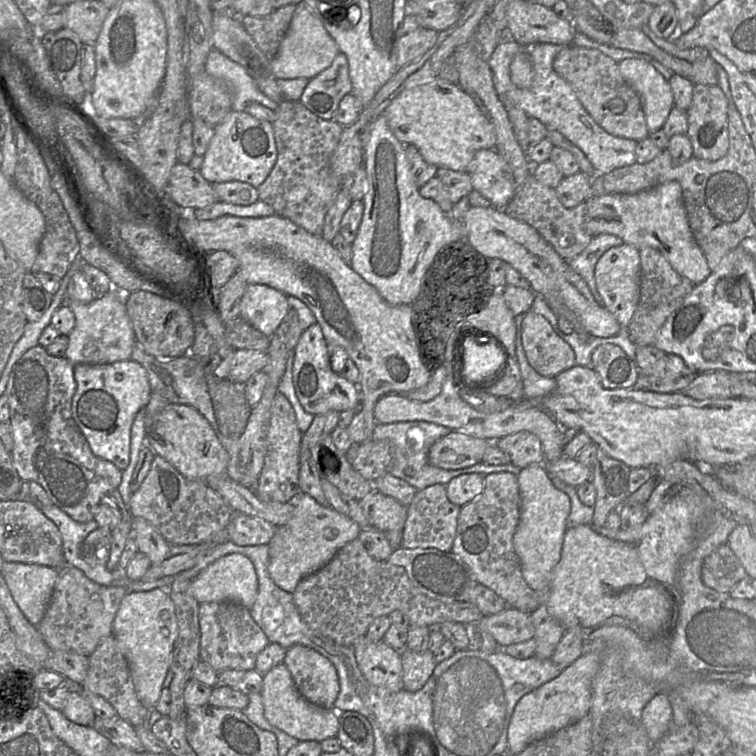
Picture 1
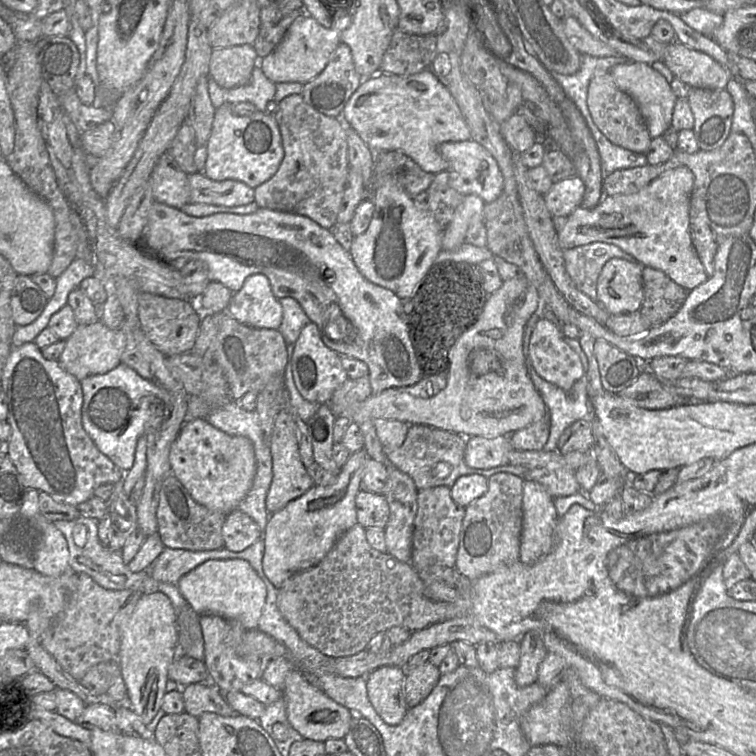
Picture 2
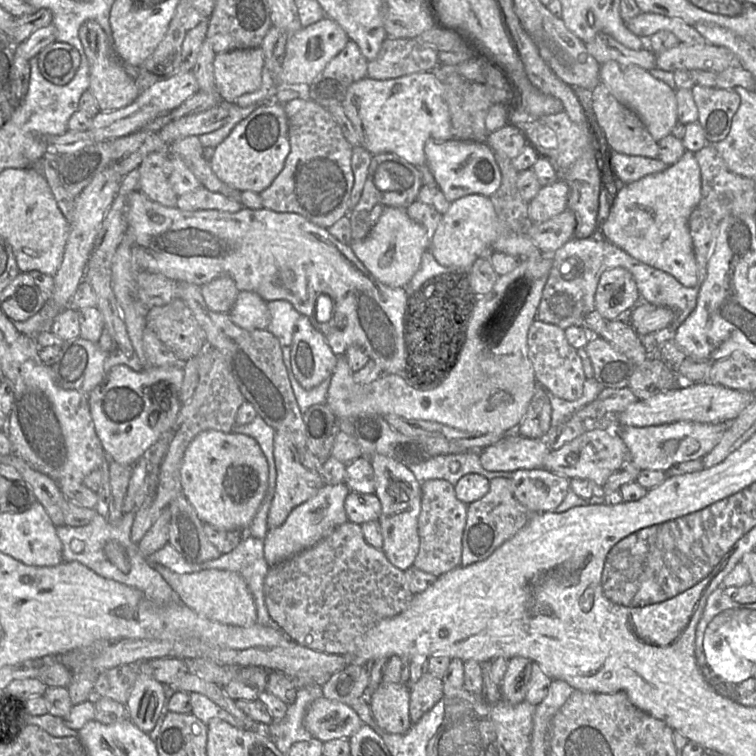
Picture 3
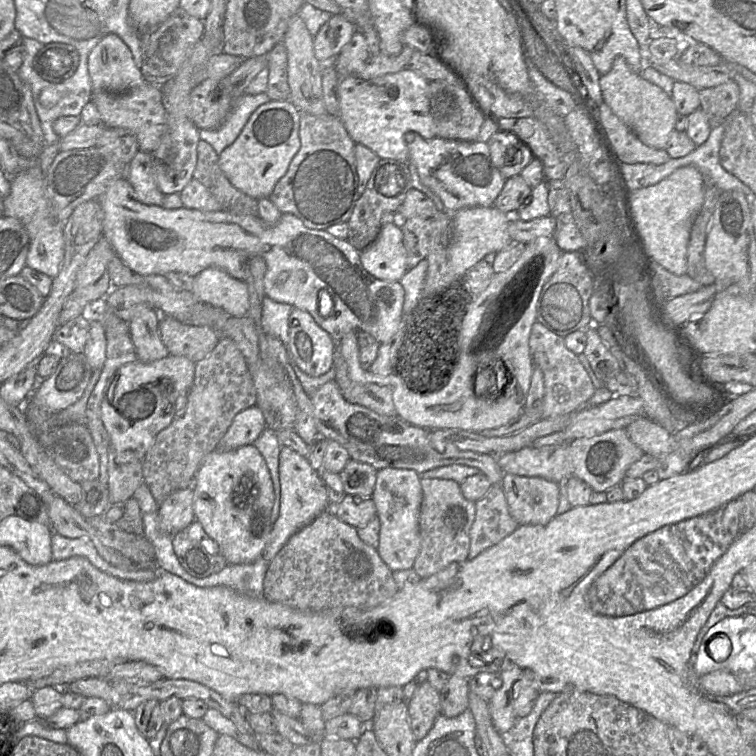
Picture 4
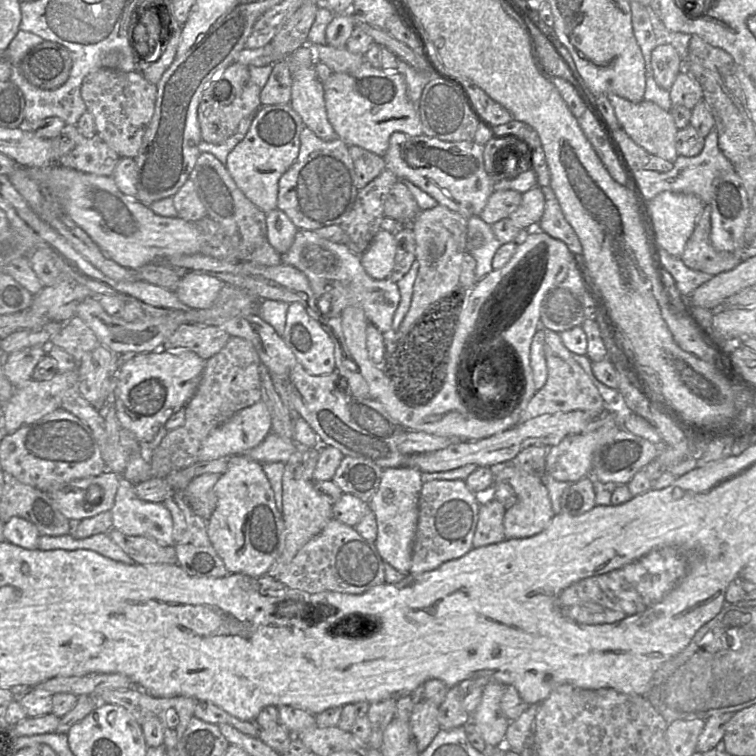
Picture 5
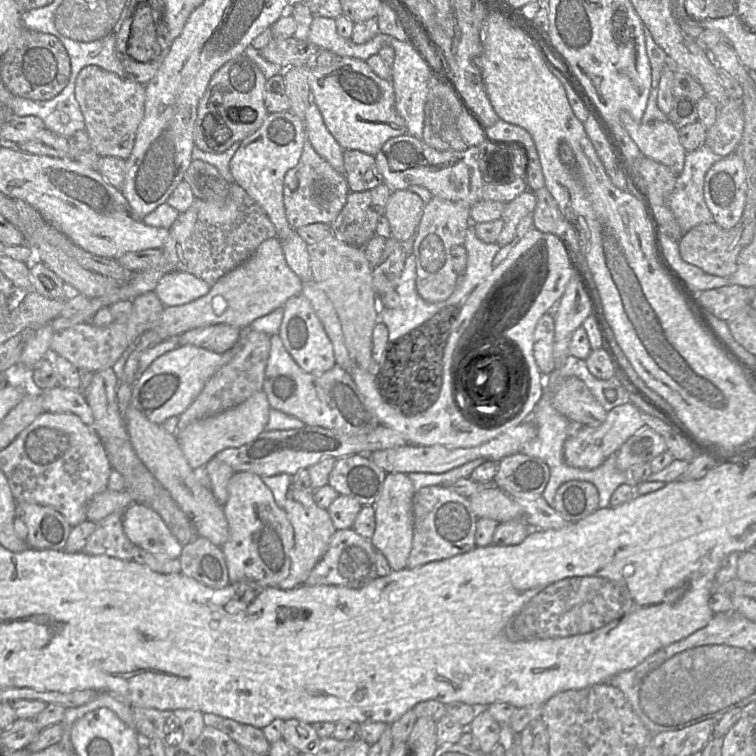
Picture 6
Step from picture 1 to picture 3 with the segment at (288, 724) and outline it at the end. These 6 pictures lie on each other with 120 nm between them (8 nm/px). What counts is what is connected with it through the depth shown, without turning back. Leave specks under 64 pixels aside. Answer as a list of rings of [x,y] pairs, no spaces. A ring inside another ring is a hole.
[[[321,696],[310,704],[303,724],[313,738],[324,743],[349,739],[363,723],[350,706]]]

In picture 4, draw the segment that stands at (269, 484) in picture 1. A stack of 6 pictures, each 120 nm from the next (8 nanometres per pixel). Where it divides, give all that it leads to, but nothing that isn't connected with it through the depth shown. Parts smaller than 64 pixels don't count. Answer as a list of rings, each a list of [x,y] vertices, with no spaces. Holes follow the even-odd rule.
[[[283,445],[279,457],[279,479],[281,490],[279,516],[273,524],[261,555],[267,562],[270,562],[278,554],[295,533],[331,507],[320,472],[311,467],[306,457]]]

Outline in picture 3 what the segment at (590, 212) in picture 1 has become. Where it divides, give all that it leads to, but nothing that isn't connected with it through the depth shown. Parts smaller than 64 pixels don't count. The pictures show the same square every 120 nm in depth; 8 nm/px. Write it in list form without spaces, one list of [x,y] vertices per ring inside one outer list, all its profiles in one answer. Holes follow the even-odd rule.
[[[686,150],[678,162],[664,171],[621,185],[609,215],[598,231],[598,237],[635,259],[672,275],[685,287],[695,287],[698,284],[697,263],[689,229],[690,215],[701,199],[701,172],[695,153]],[[570,209],[539,223],[532,223],[527,235],[543,254],[553,254],[574,237],[576,218]]]

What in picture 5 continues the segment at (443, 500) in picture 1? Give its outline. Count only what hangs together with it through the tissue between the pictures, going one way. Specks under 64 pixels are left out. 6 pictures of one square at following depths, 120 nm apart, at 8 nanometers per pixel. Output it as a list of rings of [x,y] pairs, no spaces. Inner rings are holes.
[[[431,480],[423,483],[410,573],[434,570],[441,564],[469,552],[473,548],[479,507],[479,496],[472,492],[463,480]]]

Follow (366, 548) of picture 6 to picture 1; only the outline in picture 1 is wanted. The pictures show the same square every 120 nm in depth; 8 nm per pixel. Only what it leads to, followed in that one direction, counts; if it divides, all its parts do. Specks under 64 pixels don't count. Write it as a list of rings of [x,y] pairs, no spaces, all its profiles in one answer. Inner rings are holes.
[[[359,538],[343,546],[319,571],[301,580],[292,595],[299,614],[310,629],[344,646],[353,646],[356,640],[365,637],[376,618],[388,616],[395,610],[402,611],[411,626],[438,627],[443,622],[458,622],[474,627],[484,617],[472,602],[443,602],[419,593],[403,567],[392,565],[387,560],[372,558]]]

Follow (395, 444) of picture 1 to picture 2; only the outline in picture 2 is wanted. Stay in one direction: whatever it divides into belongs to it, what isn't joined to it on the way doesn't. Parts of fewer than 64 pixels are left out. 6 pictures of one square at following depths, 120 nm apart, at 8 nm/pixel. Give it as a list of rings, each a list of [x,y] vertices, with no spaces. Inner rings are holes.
[[[409,425],[404,443],[397,449],[386,452],[386,455],[394,466],[413,479],[418,491],[436,486],[447,486],[452,488],[459,477],[471,474],[479,474],[487,479],[492,475],[501,472],[513,474],[522,478],[525,477],[528,470],[521,466],[504,465],[491,469],[469,467],[464,460],[466,439],[466,436],[429,427],[427,425]],[[439,462],[446,462],[451,466],[451,472],[446,478],[437,478],[432,475],[432,471]]]

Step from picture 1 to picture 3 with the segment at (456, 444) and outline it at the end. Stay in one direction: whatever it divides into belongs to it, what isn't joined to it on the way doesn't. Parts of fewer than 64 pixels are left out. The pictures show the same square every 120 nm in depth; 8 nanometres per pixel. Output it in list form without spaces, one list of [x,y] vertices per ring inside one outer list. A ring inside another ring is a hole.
[[[515,430],[495,444],[480,450],[479,458],[487,471],[514,472],[542,468],[550,451],[545,439],[526,438]]]

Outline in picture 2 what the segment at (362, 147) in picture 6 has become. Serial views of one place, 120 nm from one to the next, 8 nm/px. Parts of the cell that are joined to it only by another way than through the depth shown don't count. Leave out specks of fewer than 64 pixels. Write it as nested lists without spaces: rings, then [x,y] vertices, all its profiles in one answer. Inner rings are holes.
[[[429,69],[408,76],[378,72],[363,78],[347,101],[341,120],[355,130],[373,153],[401,151],[434,175],[448,169],[447,161],[438,152],[440,144],[471,139],[456,100]]]

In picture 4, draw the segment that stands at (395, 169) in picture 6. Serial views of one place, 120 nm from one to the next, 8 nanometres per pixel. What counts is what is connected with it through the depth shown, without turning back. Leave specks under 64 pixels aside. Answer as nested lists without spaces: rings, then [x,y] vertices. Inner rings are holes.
[[[416,132],[406,133],[404,139],[409,150],[408,162],[416,166],[422,183],[439,196],[444,210],[455,213],[464,208],[493,206],[506,179],[493,165],[485,142],[465,142],[441,137],[424,139]]]

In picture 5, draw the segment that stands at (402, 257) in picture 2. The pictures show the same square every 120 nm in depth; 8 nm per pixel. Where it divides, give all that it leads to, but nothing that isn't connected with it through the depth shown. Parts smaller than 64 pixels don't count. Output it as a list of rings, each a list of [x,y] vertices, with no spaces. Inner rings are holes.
[[[381,230],[376,234],[360,260],[367,274],[375,280],[384,280],[391,274],[396,255],[394,233]]]

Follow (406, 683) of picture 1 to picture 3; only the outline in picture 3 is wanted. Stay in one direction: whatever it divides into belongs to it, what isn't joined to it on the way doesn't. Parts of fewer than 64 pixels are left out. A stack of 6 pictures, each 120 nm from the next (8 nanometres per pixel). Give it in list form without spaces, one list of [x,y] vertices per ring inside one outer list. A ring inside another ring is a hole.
[[[426,672],[410,686],[409,713],[412,724],[429,711],[443,697],[443,682]]]

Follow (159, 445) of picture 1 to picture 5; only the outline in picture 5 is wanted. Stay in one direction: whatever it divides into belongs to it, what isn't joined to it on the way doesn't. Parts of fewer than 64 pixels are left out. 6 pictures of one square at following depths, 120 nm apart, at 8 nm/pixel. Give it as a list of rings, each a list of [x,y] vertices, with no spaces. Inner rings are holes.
[[[245,454],[231,456],[227,470],[220,474],[214,486],[214,492],[217,496],[217,504],[207,520],[207,535],[211,546],[223,561],[228,574],[264,576],[284,549],[285,525],[262,464]]]

